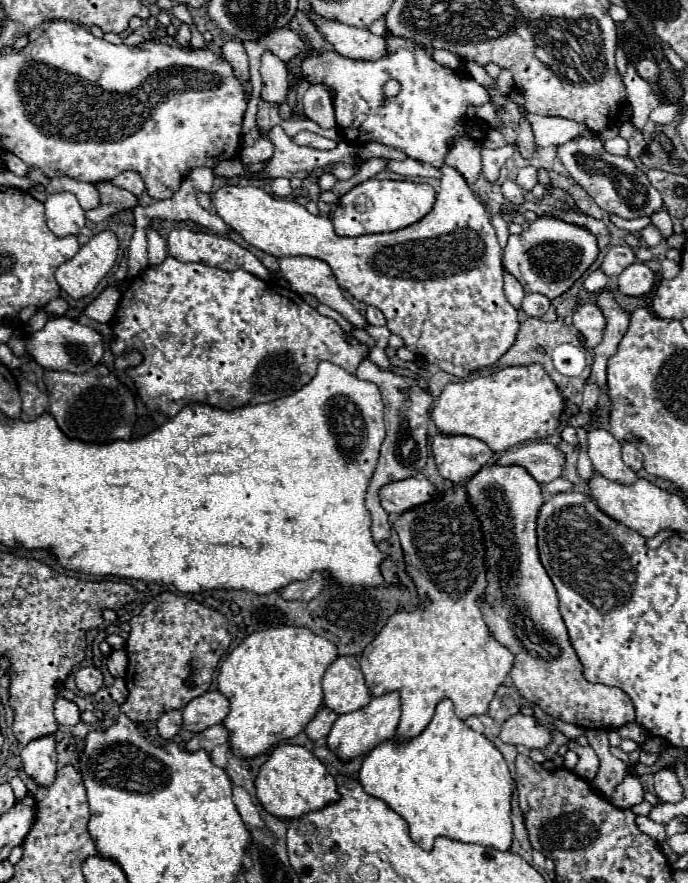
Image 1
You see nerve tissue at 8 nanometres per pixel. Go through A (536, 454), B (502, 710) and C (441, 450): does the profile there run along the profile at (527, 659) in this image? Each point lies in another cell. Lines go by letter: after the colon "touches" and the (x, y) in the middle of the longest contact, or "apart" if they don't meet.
A: touches (519, 466)
B: touches (517, 690)
C: touches (479, 469)

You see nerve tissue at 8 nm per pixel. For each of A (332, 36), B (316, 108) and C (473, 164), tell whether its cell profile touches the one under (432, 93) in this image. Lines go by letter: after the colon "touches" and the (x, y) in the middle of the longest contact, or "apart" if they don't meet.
A: touches (364, 59)
B: touches (331, 99)
C: touches (458, 138)

